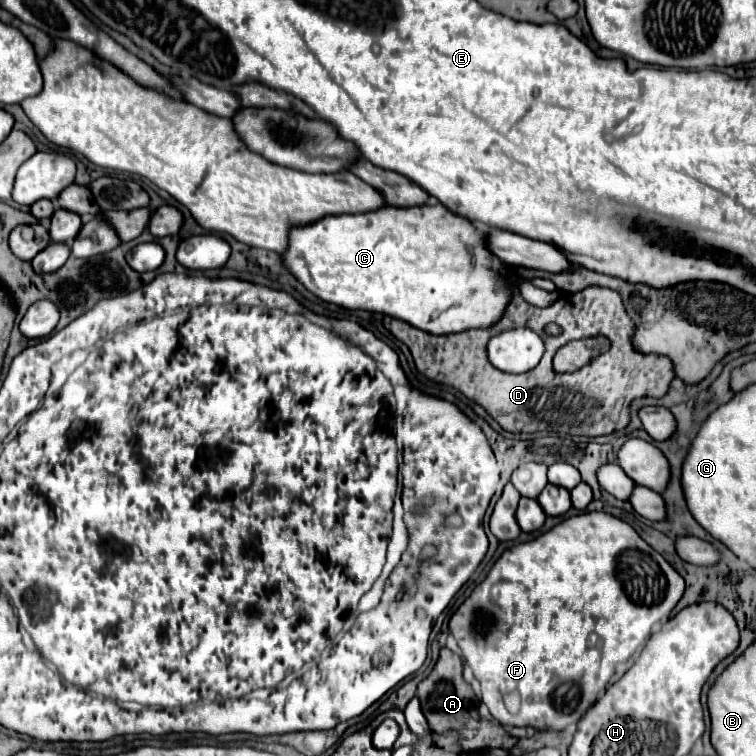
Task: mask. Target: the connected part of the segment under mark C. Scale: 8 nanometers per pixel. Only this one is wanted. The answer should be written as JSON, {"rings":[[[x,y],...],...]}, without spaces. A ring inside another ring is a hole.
{"rings":[[[442,204],[392,208],[382,206],[372,212],[324,216],[312,224],[292,226],[288,246],[282,252],[288,272],[314,296],[348,310],[372,310],[402,318],[430,334],[454,334],[468,328],[486,328],[500,320],[510,300],[506,264],[484,246],[484,234],[466,218],[452,214]],[[474,240],[473,248],[468,242]]]}

